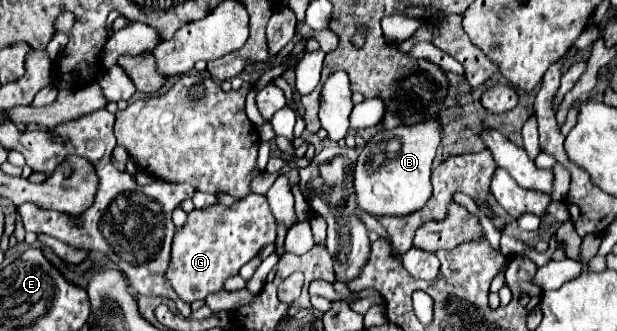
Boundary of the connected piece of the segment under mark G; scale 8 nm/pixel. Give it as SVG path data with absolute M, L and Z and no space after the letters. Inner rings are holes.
M248 194L232 206L210 206L206 210L192 210L182 230L176 230L172 244L172 266L168 268L168 282L186 302L204 300L210 292L222 290L226 278L236 276L242 264L252 260L262 246L276 240L276 218L270 212L268 198Z

